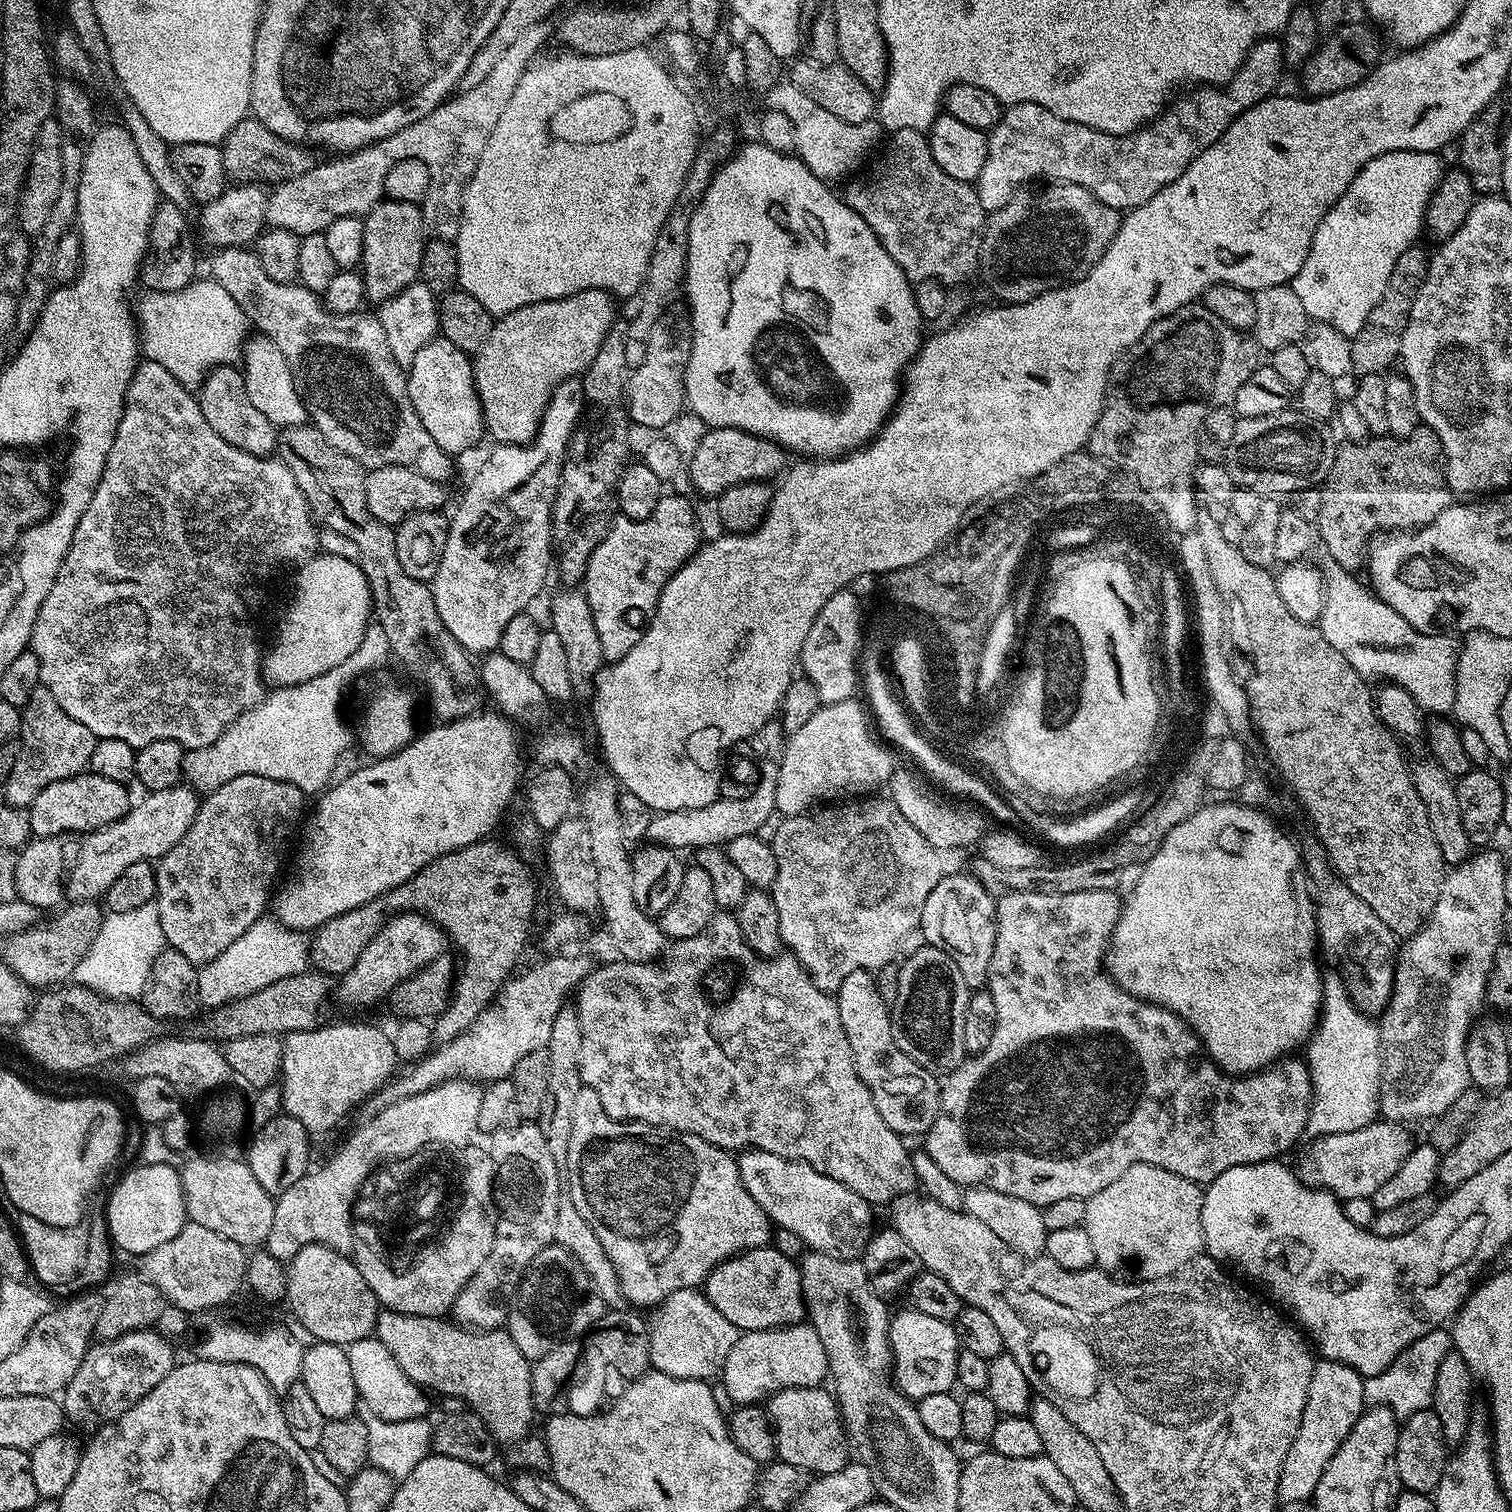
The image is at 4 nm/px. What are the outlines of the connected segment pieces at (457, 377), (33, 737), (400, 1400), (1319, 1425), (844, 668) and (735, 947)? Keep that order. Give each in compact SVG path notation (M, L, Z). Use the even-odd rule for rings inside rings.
M437 338L418 350L406 375L410 402L418 418L422 418L422 426L426 426L430 438L434 438L434 442L438 442L444 452L464 452L467 448L474 447L480 436L485 435L469 353L458 350L454 342Z
M43 686L36 688L34 694L30 694L30 702L26 702L20 714L18 740L22 747L18 754L18 762L14 762L14 770L10 770L8 777L2 781L3 803L14 808L27 808L34 802L34 798L38 798L42 790L46 790L46 786L50 786L50 782L80 775L88 768L90 754L94 754L97 739L93 732L82 726L82 722L74 722L74 718L70 718L70 714L66 714L66 710L62 710L58 702L54 702L54 694L50 694L50 690L46 690Z
M371 1336L359 1340L347 1345L346 1351L350 1358L355 1388L359 1392L359 1401L370 1407L383 1421L412 1421L423 1419L428 1414L427 1395L398 1366L393 1354L379 1339Z
M1317 1359L1312 1366L1310 1390L1306 1406L1302 1410L1302 1422L1298 1426L1300 1435L1300 1497L1311 1501L1322 1478L1322 1470L1330 1466L1330 1458L1342 1446L1346 1434L1358 1422L1366 1407L1364 1399L1365 1377L1350 1366L1337 1360Z
M849 590L834 593L826 606L818 610L818 618L814 618L810 634L806 634L799 667L806 679L818 690L821 704L846 702L857 695L857 656L862 641L860 606L862 600Z
M717 914L704 929L694 934L694 938L675 941L667 949L663 960L664 964L639 964L634 960L616 958L613 959L613 964L593 967L574 996L574 1007L582 1022L580 1082L585 1088L593 1088L602 1102L602 1110L606 1110L612 1120L652 1124L655 1128L670 1128L674 1132L694 1134L716 1148L761 1148L787 1160L803 1160L814 1166L814 1170L850 1186L854 1194L866 1198L873 1206L891 1205L897 1198L907 1197L915 1193L912 1191L917 1191L910 1148L904 1145L907 1143L897 1132L882 1122L882 1114L878 1114L878 1106L874 1106L874 1098L854 1066L854 1054L850 1050L850 1042L846 1042L846 1030L842 1030L842 1018L838 1014L835 995L818 990L818 986L812 984L808 971L796 961L795 956L777 954L765 958L755 954L744 941L737 917Z

